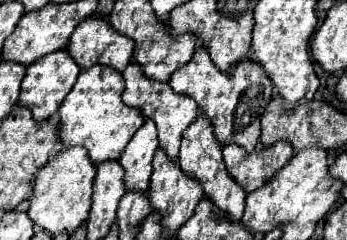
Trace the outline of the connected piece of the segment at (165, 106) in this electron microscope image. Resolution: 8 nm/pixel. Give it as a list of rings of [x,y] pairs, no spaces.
[[[127,65],[127,69],[123,71],[125,77],[125,91],[123,91],[123,103],[139,109],[143,117],[151,119],[157,125],[157,135],[159,135],[159,147],[167,153],[169,159],[177,159],[179,153],[179,143],[181,143],[181,135],[183,131],[193,123],[193,119],[197,117],[197,103],[191,97],[177,97],[169,85],[159,85],[155,81],[149,81],[145,77],[141,77],[141,69],[137,69],[137,65]]]

